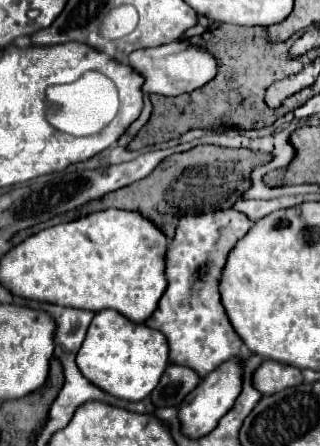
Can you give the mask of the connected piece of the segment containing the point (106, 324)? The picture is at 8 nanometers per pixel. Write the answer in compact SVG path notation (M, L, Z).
M103 309L95 313L95 319L91 321L77 355L77 365L83 375L97 387L103 387L103 391L121 399L141 401L157 387L169 365L169 345L157 329L151 329L145 323L135 323L115 309Z

